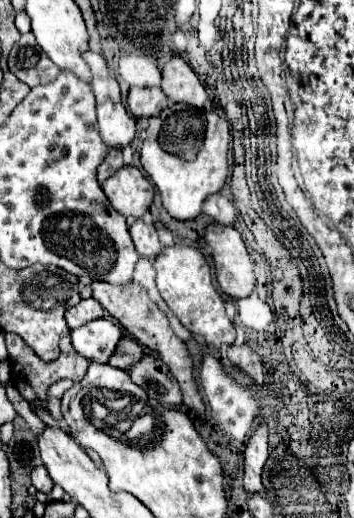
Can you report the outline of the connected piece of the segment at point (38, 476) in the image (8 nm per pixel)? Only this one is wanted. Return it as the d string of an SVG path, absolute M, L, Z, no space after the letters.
M37 466L37 468L31 470L31 482L33 482L33 486L35 486L37 490L41 490L41 492L45 492L45 494L49 494L51 488L53 488L53 480L51 480L51 476L47 474L47 468L45 468L45 466Z

